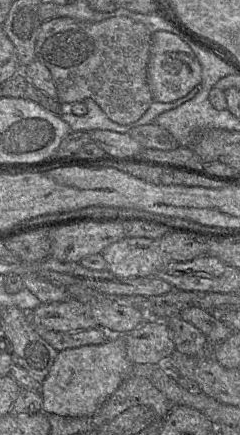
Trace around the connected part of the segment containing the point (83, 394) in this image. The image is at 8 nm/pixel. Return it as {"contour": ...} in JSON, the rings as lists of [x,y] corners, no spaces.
{"contour":[[[111,335],[107,341],[98,345],[59,351],[41,385],[42,412],[66,417],[94,414],[130,375],[132,365],[124,335]]]}

